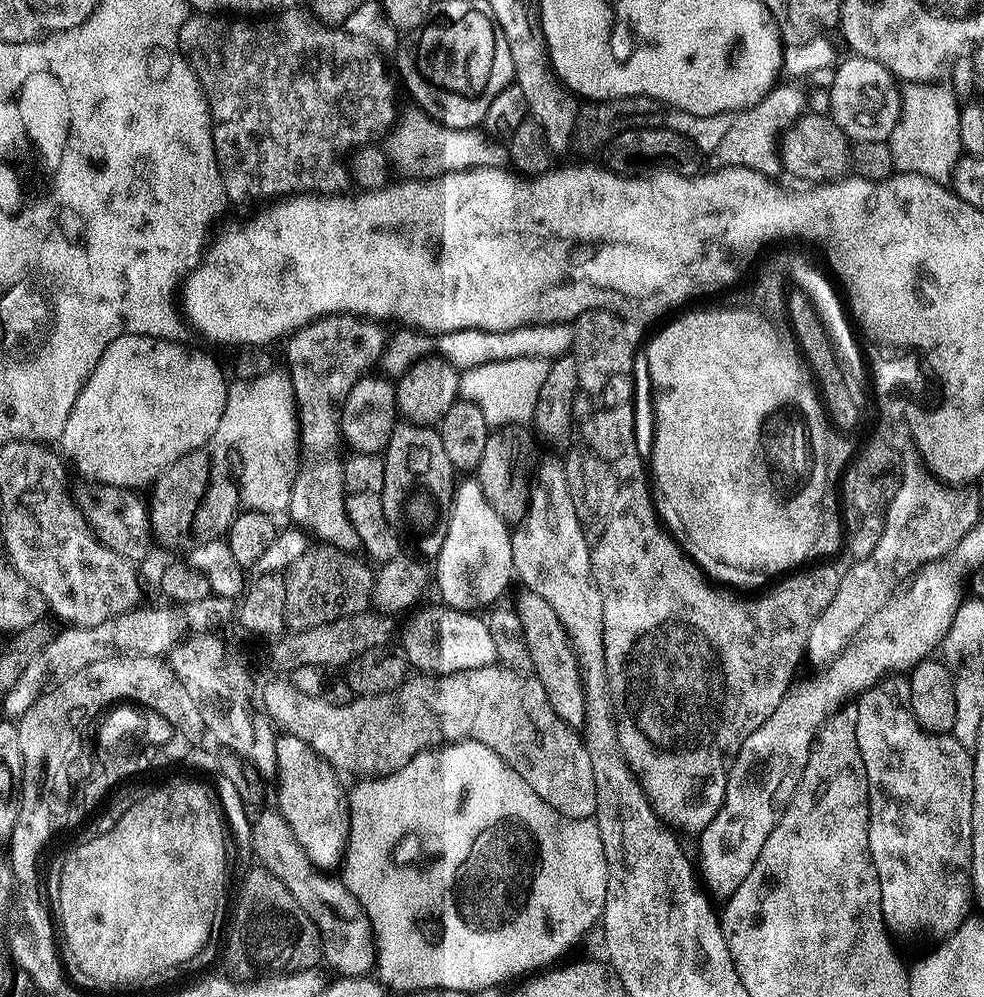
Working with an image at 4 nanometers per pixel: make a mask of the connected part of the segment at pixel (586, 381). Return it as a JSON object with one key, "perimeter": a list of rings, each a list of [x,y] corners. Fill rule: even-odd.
{"perimeter":[[[609,308],[586,310],[577,316],[572,324],[571,355],[576,358],[578,366],[578,382],[580,391],[598,394],[614,378],[614,374],[631,373],[632,362],[638,353],[638,348],[632,345],[628,337],[625,317],[611,312]]]}

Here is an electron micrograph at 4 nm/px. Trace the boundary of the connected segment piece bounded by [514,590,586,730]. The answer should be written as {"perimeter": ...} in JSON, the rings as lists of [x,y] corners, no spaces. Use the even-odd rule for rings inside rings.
{"perimeter":[[[523,591],[520,605],[515,605],[514,611],[526,630],[526,644],[530,650],[532,672],[546,690],[546,698],[550,698],[550,706],[554,706],[554,714],[562,718],[577,730],[583,729],[586,718],[586,694],[584,682],[576,651],[572,649],[570,638],[566,634],[566,626],[558,622],[558,614],[544,599],[530,591]]]}

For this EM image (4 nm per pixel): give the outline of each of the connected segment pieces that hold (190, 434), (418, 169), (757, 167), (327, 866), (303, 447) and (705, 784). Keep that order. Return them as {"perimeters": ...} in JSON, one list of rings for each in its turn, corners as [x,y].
{"perimeters":[[[[119,336],[110,342],[107,352],[98,358],[98,366],[94,366],[90,378],[82,386],[58,441],[70,464],[72,459],[73,469],[76,467],[86,479],[102,484],[105,489],[136,490],[140,480],[145,486],[151,485],[159,473],[216,436],[222,410],[226,410],[228,384],[214,357],[207,356],[200,348],[186,345],[179,340],[163,341],[149,336]]],[[[412,110],[408,121],[402,124],[399,125],[400,136],[405,144],[391,150],[390,160],[397,169],[400,167],[405,172],[405,177],[432,180],[436,176],[446,176],[452,172],[465,172],[468,168],[494,168],[508,160],[507,147],[488,148],[479,136],[479,131],[470,128],[447,128],[419,110]]],[[[775,85],[758,103],[731,119],[726,134],[712,153],[715,165],[745,168],[763,176],[774,176],[781,171],[781,136],[805,113],[808,94],[798,86],[780,85]]],[[[287,734],[277,735],[276,749],[278,750],[278,781],[284,787],[284,801],[278,804],[278,810],[286,818],[286,822],[294,830],[296,840],[306,850],[310,862],[314,862],[321,870],[332,870],[332,867],[339,865],[344,858],[344,852],[348,848],[348,792],[340,785],[341,777],[337,769],[320,757],[320,755],[306,742],[302,742],[300,736]]],[[[339,314],[323,316],[321,320],[313,320],[304,328],[293,332],[287,337],[288,368],[287,375],[292,378],[292,389],[296,399],[296,422],[300,426],[300,468],[294,478],[294,490],[286,493],[288,512],[292,515],[291,523],[295,527],[315,534],[325,545],[332,545],[343,551],[355,553],[360,548],[358,533],[346,514],[344,497],[344,462],[345,457],[340,456],[342,437],[340,431],[341,408],[347,396],[354,389],[354,384],[369,375],[372,368],[381,363],[386,345],[390,340],[389,333],[384,333],[385,326],[375,319],[365,315]]],[[[624,480],[618,495],[614,497],[614,507],[610,510],[610,522],[606,522],[606,530],[591,545],[592,573],[596,579],[598,590],[602,594],[602,622],[604,623],[604,645],[606,646],[606,678],[610,682],[610,698],[616,711],[616,725],[618,726],[618,740],[624,751],[624,757],[632,767],[632,773],[640,781],[646,798],[652,803],[652,809],[661,820],[671,821],[672,808],[688,807],[688,820],[681,822],[682,829],[699,834],[710,822],[714,822],[714,814],[722,806],[726,798],[726,782],[738,754],[742,750],[742,742],[778,710],[778,706],[789,695],[793,687],[792,679],[796,676],[796,667],[806,656],[810,626],[814,626],[814,618],[830,606],[834,594],[838,594],[838,586],[842,575],[841,569],[835,568],[835,563],[820,562],[817,568],[809,572],[797,571],[783,577],[781,584],[773,586],[769,592],[756,596],[753,600],[743,600],[732,592],[723,592],[715,588],[706,577],[700,573],[700,568],[664,533],[660,520],[656,517],[656,508],[652,505],[653,489],[644,480]]]]}

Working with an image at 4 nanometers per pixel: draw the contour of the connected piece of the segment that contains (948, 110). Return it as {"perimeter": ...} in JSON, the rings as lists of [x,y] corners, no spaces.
{"perimeter":[[[943,83],[911,85],[901,97],[899,122],[888,139],[897,173],[916,173],[947,185],[963,153],[959,137],[960,104],[951,87]]]}

